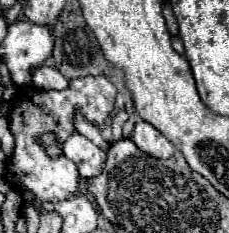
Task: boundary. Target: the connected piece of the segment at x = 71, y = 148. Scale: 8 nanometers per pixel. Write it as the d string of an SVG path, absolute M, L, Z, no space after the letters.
M75 133L63 143L63 155L77 165L79 175L83 179L89 179L95 173L99 173L99 169L103 167L103 161L105 161L103 149L93 145L87 137L75 135Z

